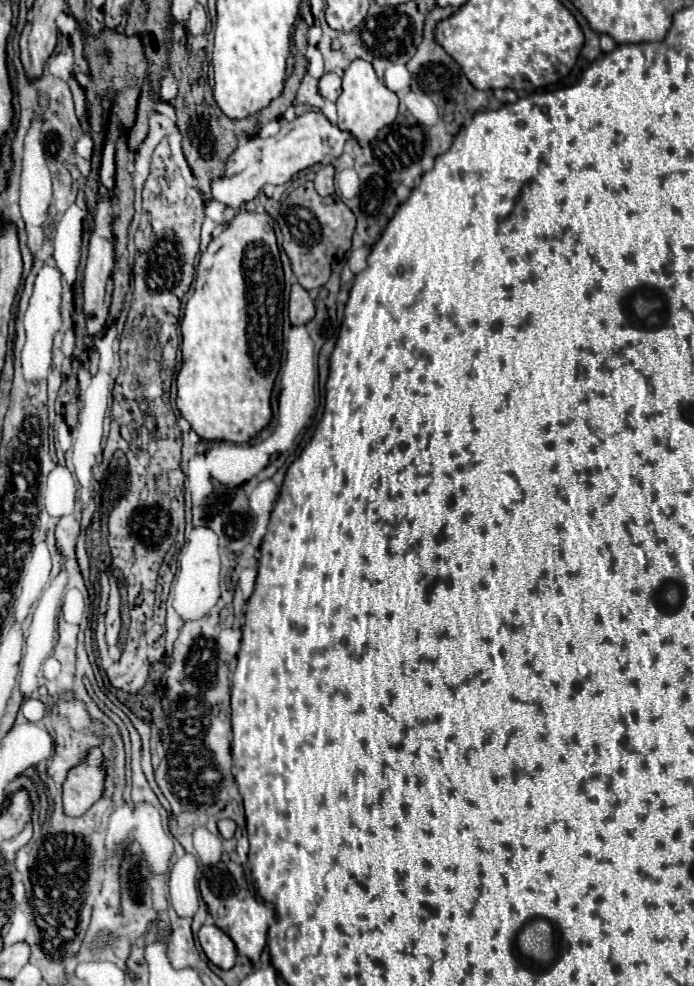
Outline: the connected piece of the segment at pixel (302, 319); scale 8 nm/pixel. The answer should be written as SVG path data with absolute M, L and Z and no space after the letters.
M294 283L292 293L290 293L290 323L306 325L314 317L314 313L316 311L314 311L312 297L300 283Z

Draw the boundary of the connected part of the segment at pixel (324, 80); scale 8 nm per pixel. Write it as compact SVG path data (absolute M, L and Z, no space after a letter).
M336 73L322 75L318 81L318 93L328 101L336 101L340 95L340 77Z

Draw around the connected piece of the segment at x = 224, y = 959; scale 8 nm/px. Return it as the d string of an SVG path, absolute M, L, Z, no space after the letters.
M202 925L198 931L198 941L206 957L220 969L232 969L236 963L236 945L234 941L216 925Z

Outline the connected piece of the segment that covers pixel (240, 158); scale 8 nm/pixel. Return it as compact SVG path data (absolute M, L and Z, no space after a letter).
M308 111L294 121L288 121L282 125L278 135L268 139L248 139L246 143L240 143L232 157L228 157L228 165L224 171L224 177L218 177L212 181L210 195L214 201L224 203L226 207L238 209L242 203L254 199L260 189L266 183L282 185L286 183L294 173L314 165L314 163L328 163L336 157L340 157L344 143L350 139L350 133L340 131L336 125L332 125L322 113Z

